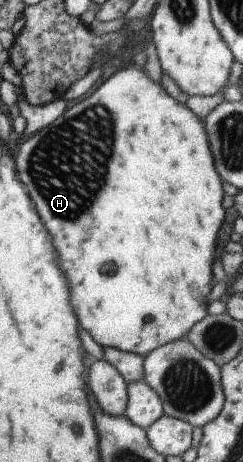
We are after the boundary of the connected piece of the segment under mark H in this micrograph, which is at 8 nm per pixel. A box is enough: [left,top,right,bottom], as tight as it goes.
[16,65,224,356]

